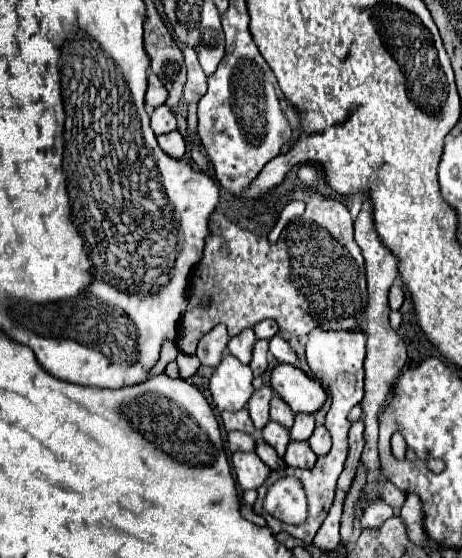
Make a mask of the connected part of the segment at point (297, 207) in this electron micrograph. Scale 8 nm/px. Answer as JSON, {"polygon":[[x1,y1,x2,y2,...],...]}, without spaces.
{"polygon":[[290,201,290,203,286,203,284,205,284,209,280,211,280,217,278,217,278,221,276,221,276,225,272,227,272,231,268,233,268,239,270,239,270,243,276,243,276,239,278,239,278,235,282,233,282,229,294,219,294,217,300,217,302,213,304,213,304,201]]}

